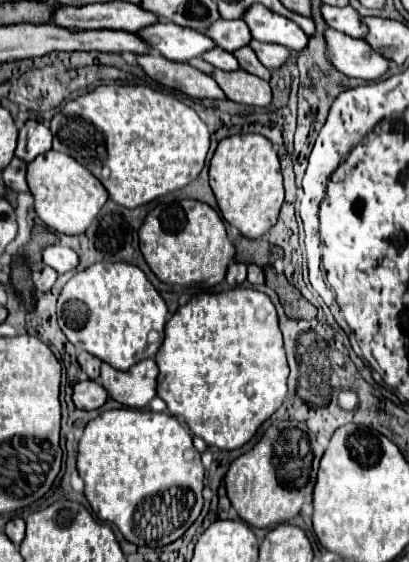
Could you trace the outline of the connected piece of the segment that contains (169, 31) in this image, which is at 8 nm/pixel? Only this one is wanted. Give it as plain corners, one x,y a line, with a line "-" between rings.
157,22
137,32
153,50
161,52
165,58
175,62
187,62
189,58
201,56
203,52
215,48
217,44
191,28
183,28
171,22

